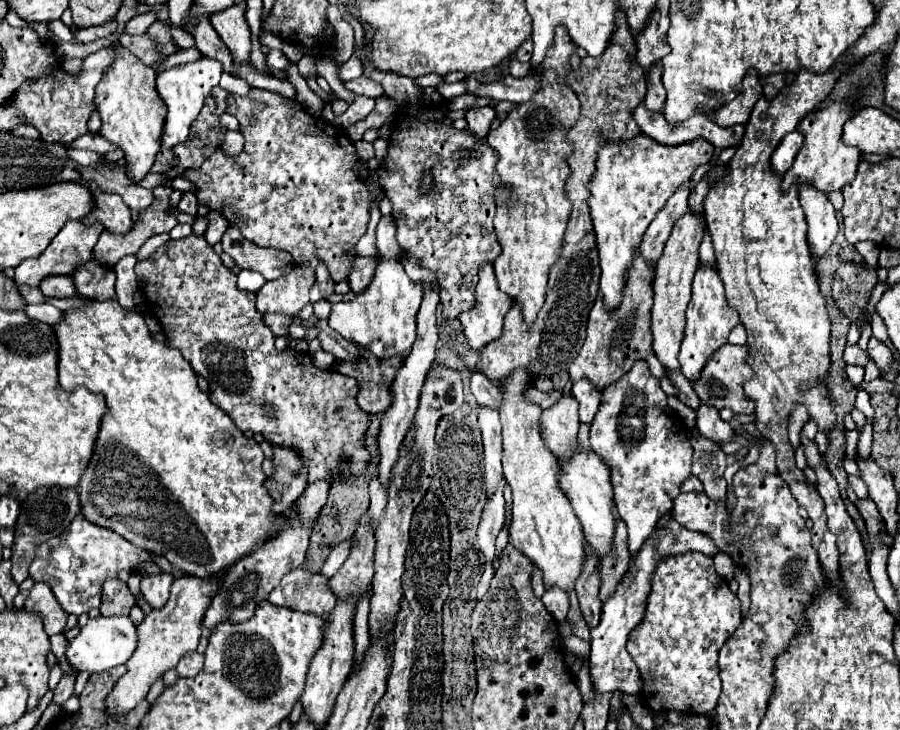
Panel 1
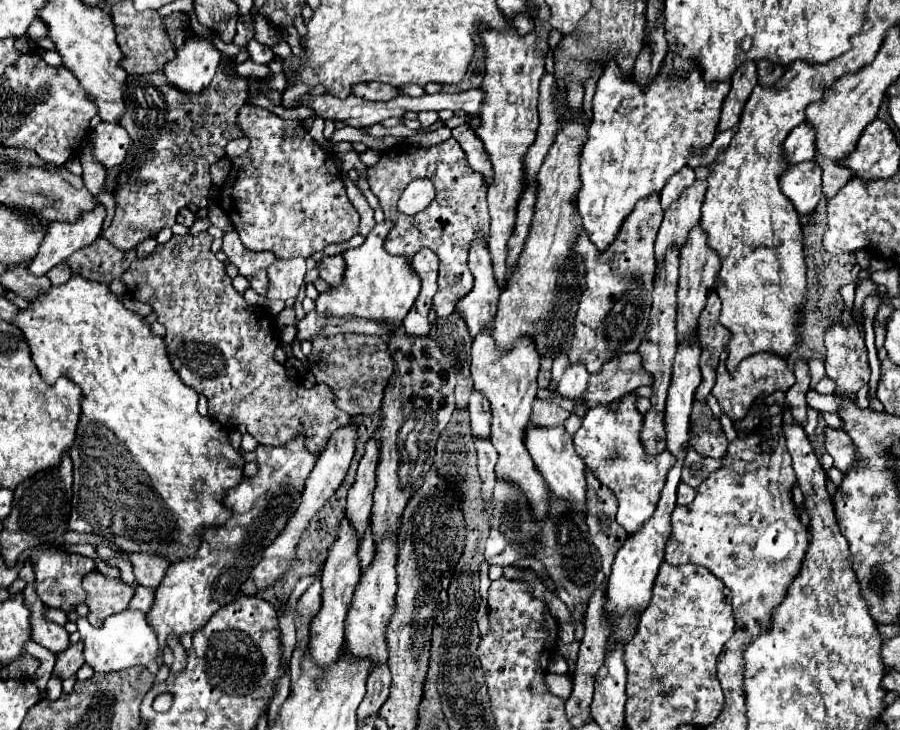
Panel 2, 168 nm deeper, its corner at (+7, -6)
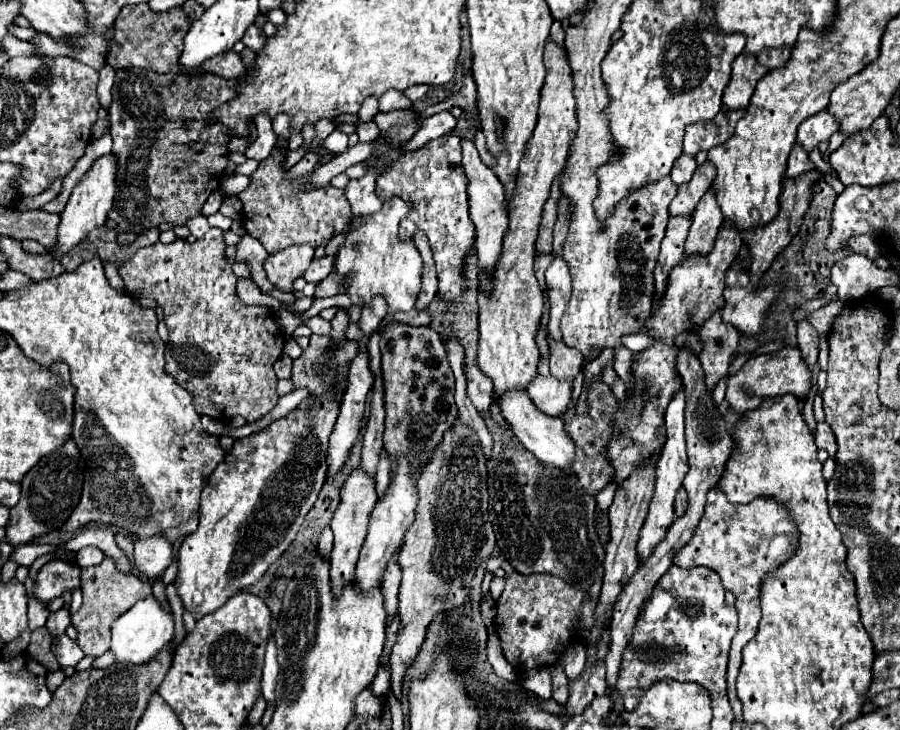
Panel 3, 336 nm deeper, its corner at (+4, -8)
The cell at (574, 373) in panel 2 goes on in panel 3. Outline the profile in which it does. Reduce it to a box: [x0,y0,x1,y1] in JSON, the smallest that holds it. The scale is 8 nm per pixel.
[547,335,583,379]

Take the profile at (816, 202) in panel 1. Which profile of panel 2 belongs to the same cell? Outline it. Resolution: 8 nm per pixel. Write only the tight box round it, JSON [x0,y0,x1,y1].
[780,161,822,219]

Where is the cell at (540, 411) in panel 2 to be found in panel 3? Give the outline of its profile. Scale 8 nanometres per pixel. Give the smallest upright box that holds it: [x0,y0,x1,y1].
[527,373,573,417]

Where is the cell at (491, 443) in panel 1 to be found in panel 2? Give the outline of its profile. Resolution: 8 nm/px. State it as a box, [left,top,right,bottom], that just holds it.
[468,393,490,439]

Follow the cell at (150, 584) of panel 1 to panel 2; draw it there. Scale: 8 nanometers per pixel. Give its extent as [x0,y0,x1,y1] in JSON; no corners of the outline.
[130,553,170,591]

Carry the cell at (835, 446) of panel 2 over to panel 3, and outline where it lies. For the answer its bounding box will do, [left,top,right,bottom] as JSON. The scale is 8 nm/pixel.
[813,421,837,459]

